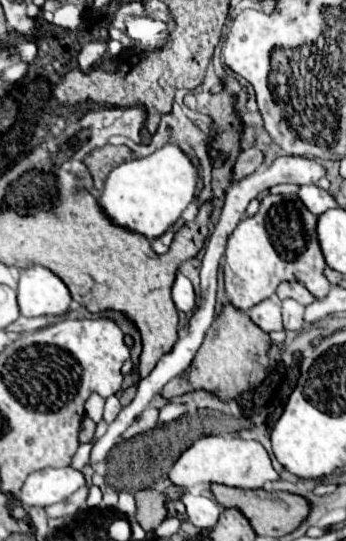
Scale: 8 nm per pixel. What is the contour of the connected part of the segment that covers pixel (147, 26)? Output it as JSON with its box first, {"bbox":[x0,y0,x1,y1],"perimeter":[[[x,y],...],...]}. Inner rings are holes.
{"bbox":[127,17,167,49],"perimeter":[[[149,17],[127,19],[127,35],[137,41],[137,49],[159,49],[167,39],[165,23]]]}

